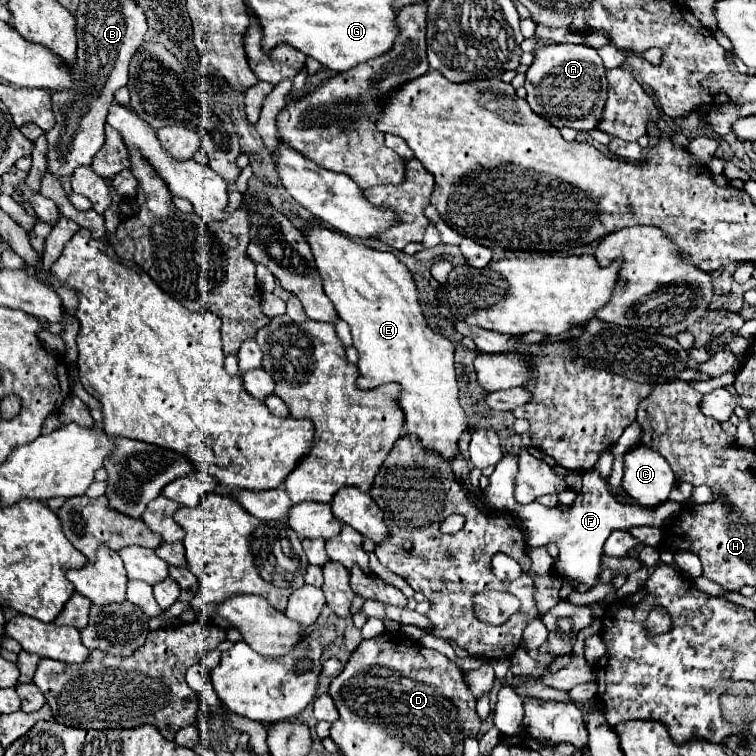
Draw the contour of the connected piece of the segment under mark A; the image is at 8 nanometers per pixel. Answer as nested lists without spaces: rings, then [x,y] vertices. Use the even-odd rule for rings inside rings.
[[[550,44],[534,54],[534,62],[526,72],[526,102],[532,112],[548,120],[552,126],[590,132],[598,128],[604,110],[604,94],[608,92],[606,68],[594,48],[584,44]]]

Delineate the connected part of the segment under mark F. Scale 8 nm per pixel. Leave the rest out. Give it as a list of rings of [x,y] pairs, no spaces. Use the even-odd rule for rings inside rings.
[[[584,472],[582,477],[582,490],[576,496],[574,504],[570,508],[546,508],[538,502],[532,504],[516,504],[512,514],[520,522],[520,528],[528,532],[528,544],[556,544],[558,546],[558,560],[554,564],[556,574],[562,580],[574,580],[578,584],[596,586],[600,580],[600,568],[602,568],[602,546],[610,532],[614,530],[630,530],[632,526],[654,526],[664,528],[672,518],[678,516],[682,510],[682,504],[678,502],[664,502],[656,508],[642,508],[638,504],[620,504],[610,494],[608,486],[604,486],[604,478],[596,472]]]

